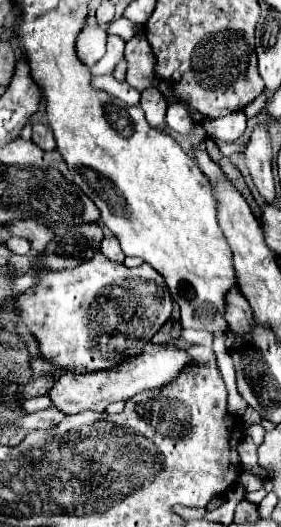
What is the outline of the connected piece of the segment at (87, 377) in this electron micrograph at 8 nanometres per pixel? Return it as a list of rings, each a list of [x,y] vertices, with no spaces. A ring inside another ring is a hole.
[[[160,348],[154,354],[140,354],[132,360],[126,360],[124,364],[112,368],[110,372],[94,372],[94,374],[78,374],[78,372],[66,372],[58,376],[54,388],[48,392],[52,406],[58,408],[62,414],[78,414],[84,410],[92,412],[104,412],[108,404],[116,400],[130,400],[134,394],[142,390],[152,390],[164,386],[168,380],[174,380],[180,374],[180,368],[184,364],[192,364],[192,358],[176,348]]]

